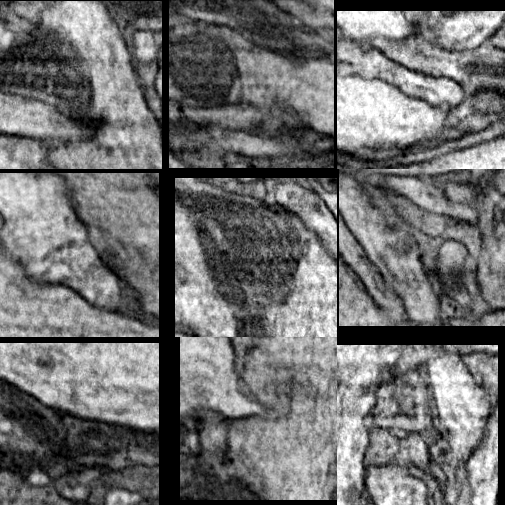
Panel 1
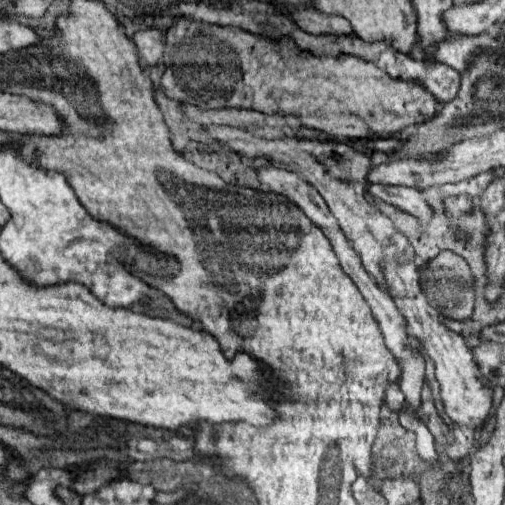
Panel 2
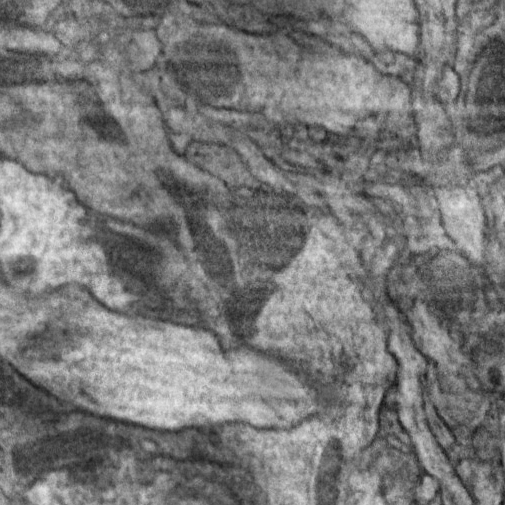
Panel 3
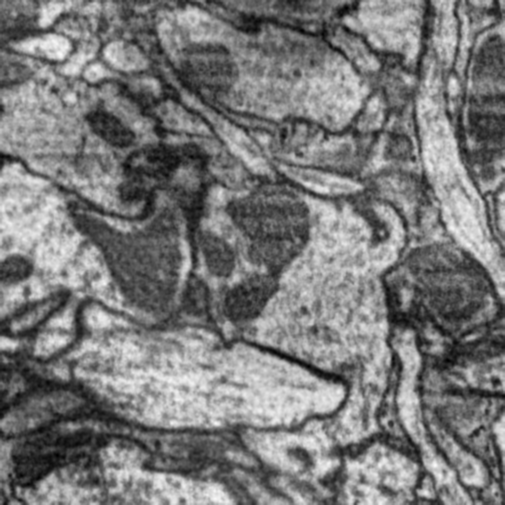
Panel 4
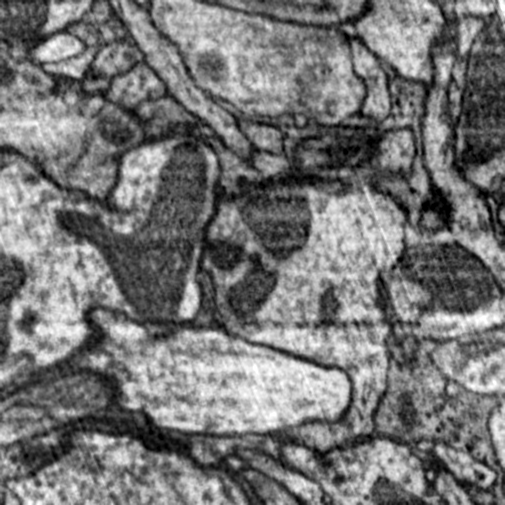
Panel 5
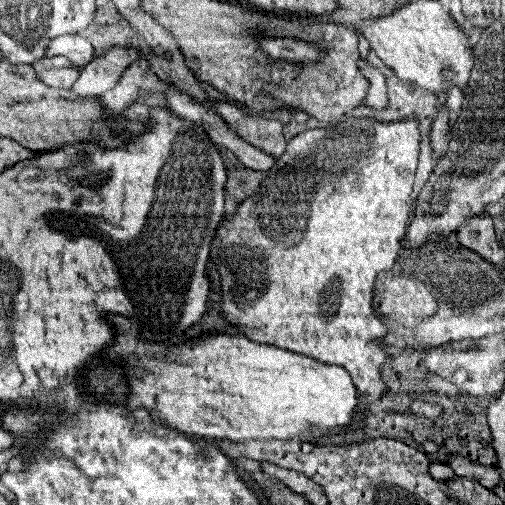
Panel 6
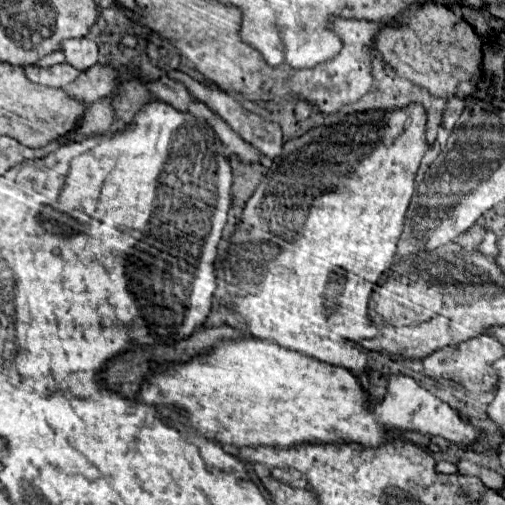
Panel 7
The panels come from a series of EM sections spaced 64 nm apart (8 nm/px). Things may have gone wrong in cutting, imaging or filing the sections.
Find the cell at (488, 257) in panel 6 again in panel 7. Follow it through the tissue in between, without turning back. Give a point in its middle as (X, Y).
(489, 247)

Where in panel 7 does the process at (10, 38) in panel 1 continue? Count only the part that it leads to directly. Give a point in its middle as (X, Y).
(83, 54)

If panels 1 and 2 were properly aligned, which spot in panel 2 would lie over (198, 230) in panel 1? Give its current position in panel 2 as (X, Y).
(192, 221)

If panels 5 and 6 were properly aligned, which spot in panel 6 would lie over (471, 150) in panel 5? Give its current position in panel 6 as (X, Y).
(471, 150)

